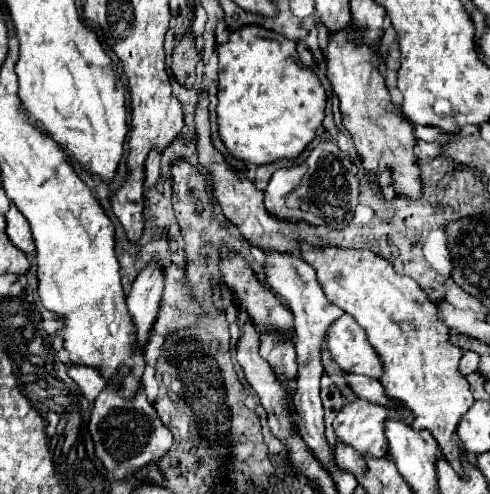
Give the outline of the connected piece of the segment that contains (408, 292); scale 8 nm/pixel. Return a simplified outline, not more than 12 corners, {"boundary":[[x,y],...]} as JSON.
{"boundary":[[299,244],[381,384],[463,472],[473,404],[435,304],[371,250]]}

